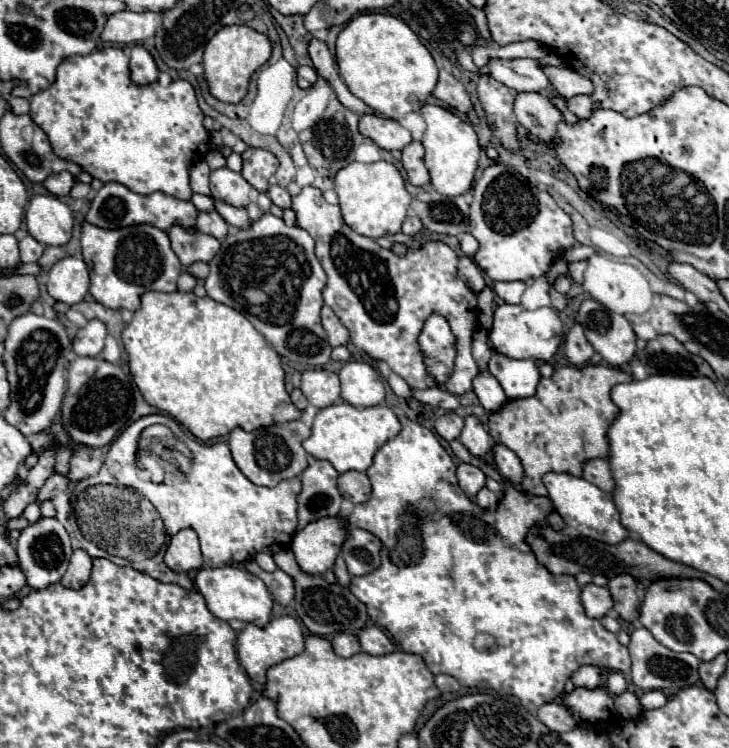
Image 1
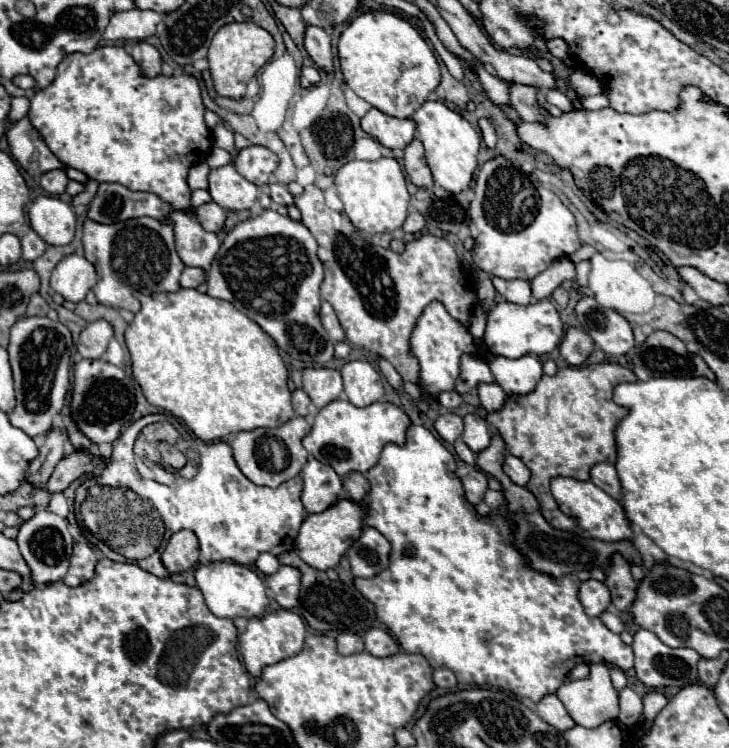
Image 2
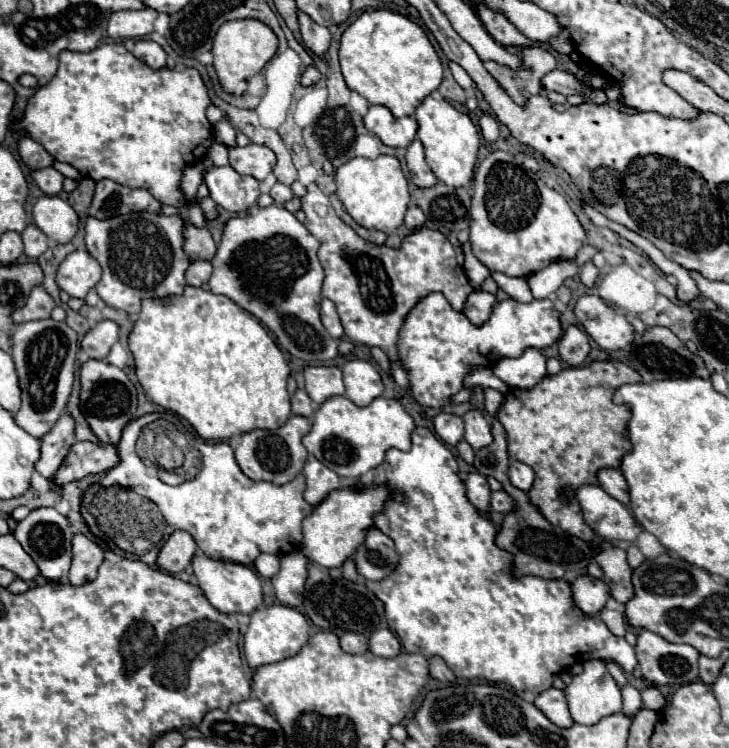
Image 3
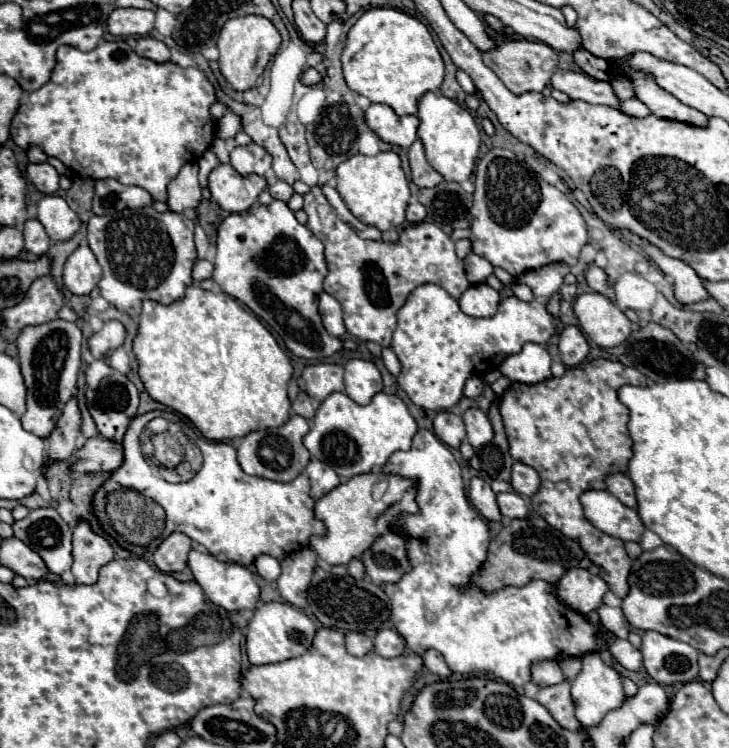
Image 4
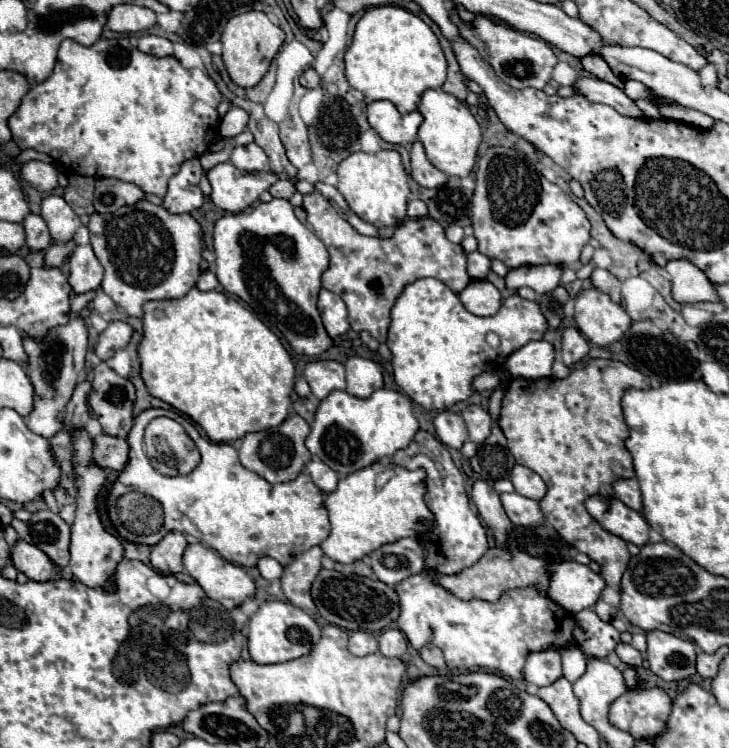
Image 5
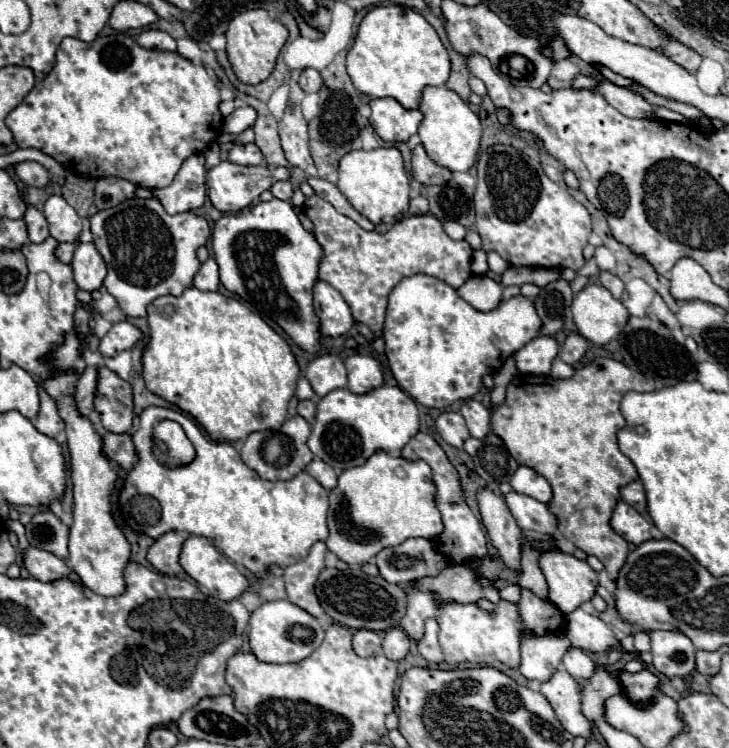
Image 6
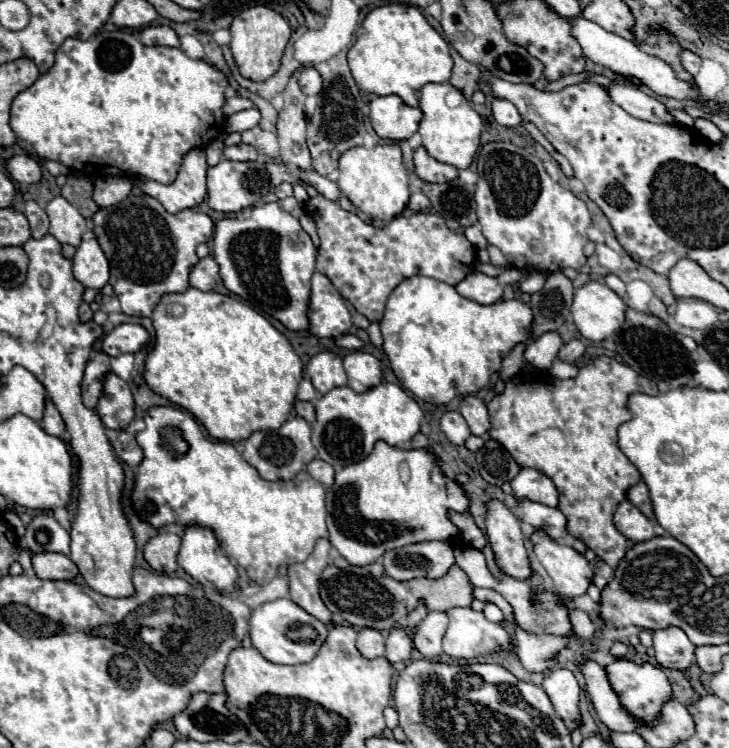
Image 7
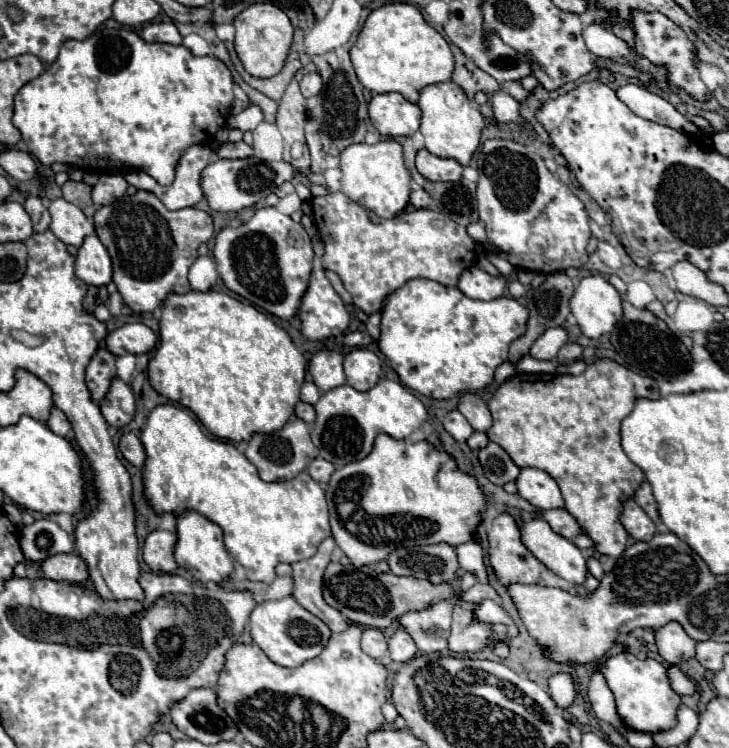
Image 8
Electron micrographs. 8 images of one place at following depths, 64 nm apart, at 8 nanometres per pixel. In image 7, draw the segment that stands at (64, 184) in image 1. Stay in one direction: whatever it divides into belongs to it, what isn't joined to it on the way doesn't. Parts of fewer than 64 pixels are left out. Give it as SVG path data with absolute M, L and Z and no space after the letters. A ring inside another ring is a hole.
M14 154L12 158L6 160L6 168L16 182L32 184L32 182L38 182L42 176L40 164L34 158L30 158L28 154Z

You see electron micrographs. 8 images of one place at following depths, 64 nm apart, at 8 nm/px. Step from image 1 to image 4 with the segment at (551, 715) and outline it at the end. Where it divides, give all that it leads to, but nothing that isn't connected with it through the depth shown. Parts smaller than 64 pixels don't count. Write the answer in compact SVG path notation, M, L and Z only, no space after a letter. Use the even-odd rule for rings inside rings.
M568 680L556 684L556 686L546 686L540 688L536 694L536 700L550 710L554 720L562 728L570 728L572 732L582 732L582 724L576 720L574 708L572 708L572 696L568 696Z

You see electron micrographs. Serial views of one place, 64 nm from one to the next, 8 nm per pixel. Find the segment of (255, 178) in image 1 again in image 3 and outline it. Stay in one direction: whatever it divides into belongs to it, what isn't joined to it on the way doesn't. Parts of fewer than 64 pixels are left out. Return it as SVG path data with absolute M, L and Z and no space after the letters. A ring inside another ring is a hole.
M248 144L244 148L240 146L230 148L230 166L238 174L248 174L254 176L256 180L264 180L268 172L272 172L274 164L276 164L276 156L266 146Z

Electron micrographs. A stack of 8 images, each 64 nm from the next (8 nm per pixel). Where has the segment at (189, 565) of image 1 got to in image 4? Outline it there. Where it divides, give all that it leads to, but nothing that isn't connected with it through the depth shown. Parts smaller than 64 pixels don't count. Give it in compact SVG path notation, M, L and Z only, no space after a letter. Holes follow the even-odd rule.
M172 532L154 552L154 564L166 574L182 572L186 568L188 552L192 550L192 540L182 532Z

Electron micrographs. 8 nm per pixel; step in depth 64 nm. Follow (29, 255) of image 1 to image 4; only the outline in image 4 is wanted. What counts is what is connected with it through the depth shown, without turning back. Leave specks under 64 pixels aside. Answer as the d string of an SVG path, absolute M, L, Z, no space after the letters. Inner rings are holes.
M32 218L24 222L24 242L26 242L26 250L36 256L42 256L48 252L50 238L44 232L44 226L40 224L40 220Z

